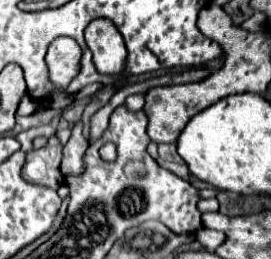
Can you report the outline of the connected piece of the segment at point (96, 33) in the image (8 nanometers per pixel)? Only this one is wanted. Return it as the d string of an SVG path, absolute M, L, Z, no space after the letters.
M95 19L85 29L85 41L93 53L93 63L99 73L119 75L125 67L127 49L121 33L109 19Z

